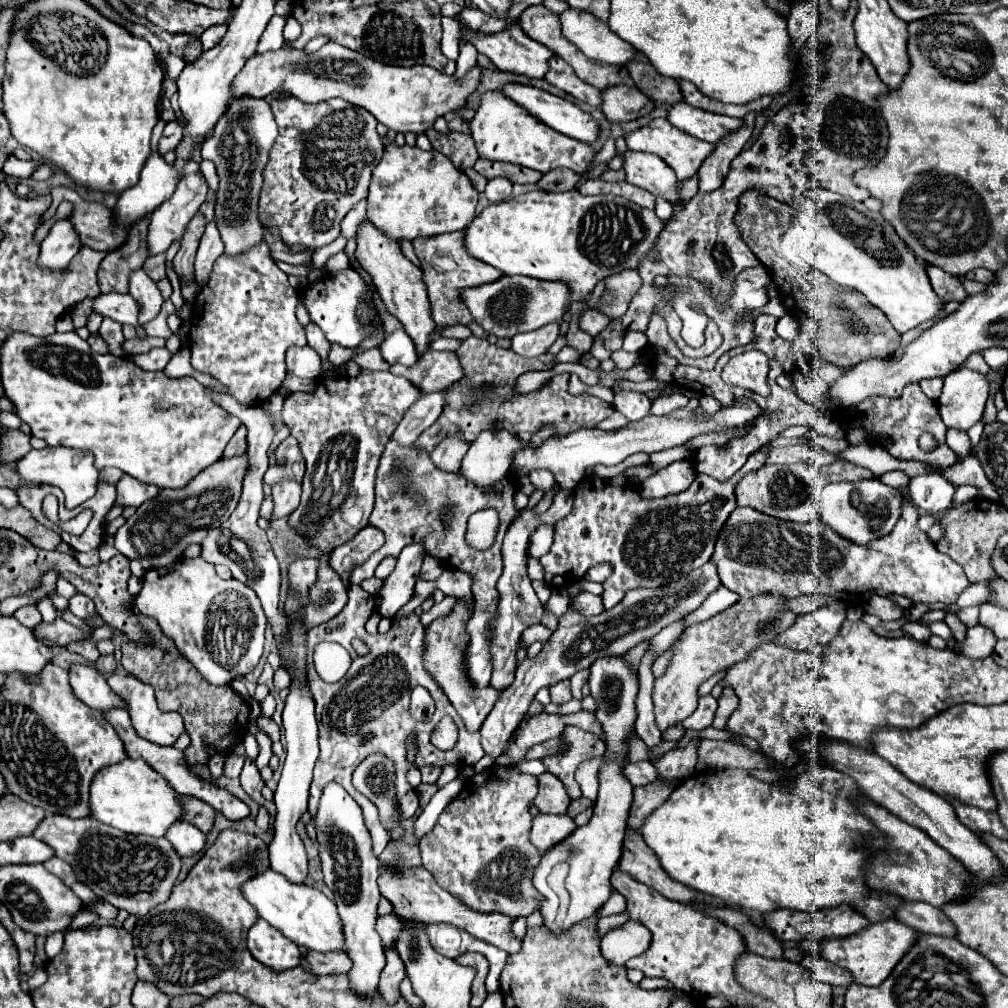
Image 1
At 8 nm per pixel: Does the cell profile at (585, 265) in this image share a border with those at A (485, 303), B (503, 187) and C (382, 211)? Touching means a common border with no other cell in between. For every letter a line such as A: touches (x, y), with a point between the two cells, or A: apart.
A: touches (545, 280)
B: touches (502, 201)
C: touches (467, 223)

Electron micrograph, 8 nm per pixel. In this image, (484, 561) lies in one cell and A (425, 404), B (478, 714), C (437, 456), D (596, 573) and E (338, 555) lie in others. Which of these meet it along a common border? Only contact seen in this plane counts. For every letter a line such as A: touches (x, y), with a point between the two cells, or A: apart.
A: touches (400, 446)
B: touches (462, 657)
C: touches (438, 468)
D: apart
E: touches (372, 552)

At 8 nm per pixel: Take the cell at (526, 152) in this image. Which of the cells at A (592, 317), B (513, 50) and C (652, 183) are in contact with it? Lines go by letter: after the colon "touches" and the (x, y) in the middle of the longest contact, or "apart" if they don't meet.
A: apart
B: apart
C: apart

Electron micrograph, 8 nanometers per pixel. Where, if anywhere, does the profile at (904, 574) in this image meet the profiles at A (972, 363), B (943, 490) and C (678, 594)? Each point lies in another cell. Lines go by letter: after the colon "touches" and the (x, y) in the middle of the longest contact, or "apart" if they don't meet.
A: apart
B: touches (912, 504)
C: touches (717, 571)

